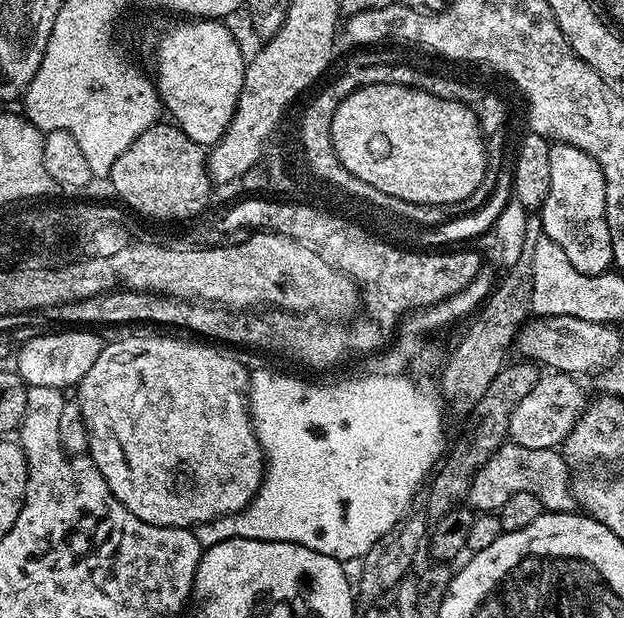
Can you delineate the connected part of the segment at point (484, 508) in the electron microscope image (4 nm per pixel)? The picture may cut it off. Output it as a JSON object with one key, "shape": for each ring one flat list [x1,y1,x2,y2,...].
{"shape":[[512,441,496,451,475,473,469,489,468,506,477,513,496,513,500,511,507,497,515,497,515,493,531,493,541,503,542,508,549,513,569,513,574,510,575,500,573,488,569,482,569,470,565,464,565,456,560,450,527,449]]}

